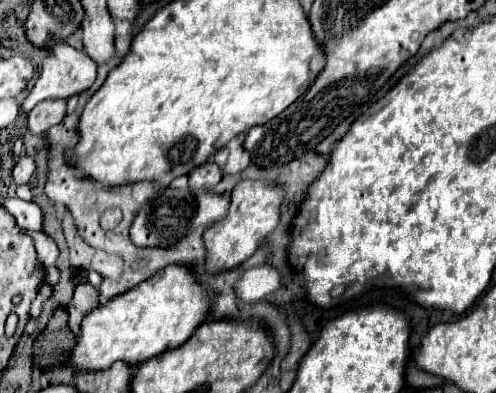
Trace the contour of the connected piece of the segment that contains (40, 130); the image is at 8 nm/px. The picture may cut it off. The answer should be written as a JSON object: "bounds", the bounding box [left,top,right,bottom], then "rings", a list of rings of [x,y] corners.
{"bounds":[28,99,66,135],"rings":[[[66,99],[62,101],[42,101],[42,105],[36,105],[30,111],[30,121],[28,129],[34,135],[44,135],[50,127],[58,125],[62,117],[66,115]]]}

